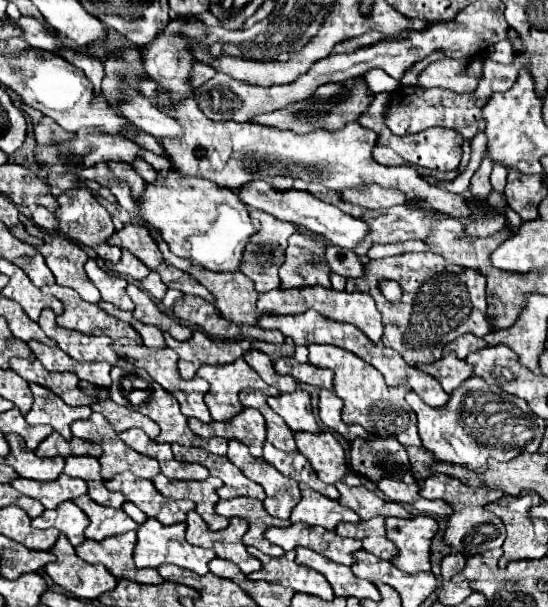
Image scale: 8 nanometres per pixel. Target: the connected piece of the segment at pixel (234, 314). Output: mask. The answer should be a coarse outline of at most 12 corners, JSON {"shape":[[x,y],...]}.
{"shape":[[155,228],[167,264],[191,274],[215,296],[215,308],[237,324],[255,324],[259,294],[243,272],[207,272],[171,256]]}

